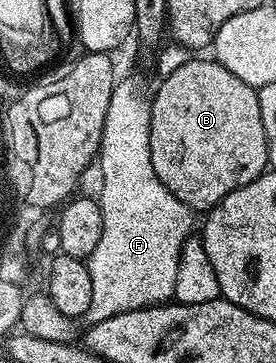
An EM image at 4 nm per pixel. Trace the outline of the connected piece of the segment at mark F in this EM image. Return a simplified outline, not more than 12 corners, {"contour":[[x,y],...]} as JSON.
{"contour":[[119,78],[85,260],[99,323],[174,299],[193,207],[156,177],[150,101]]}

